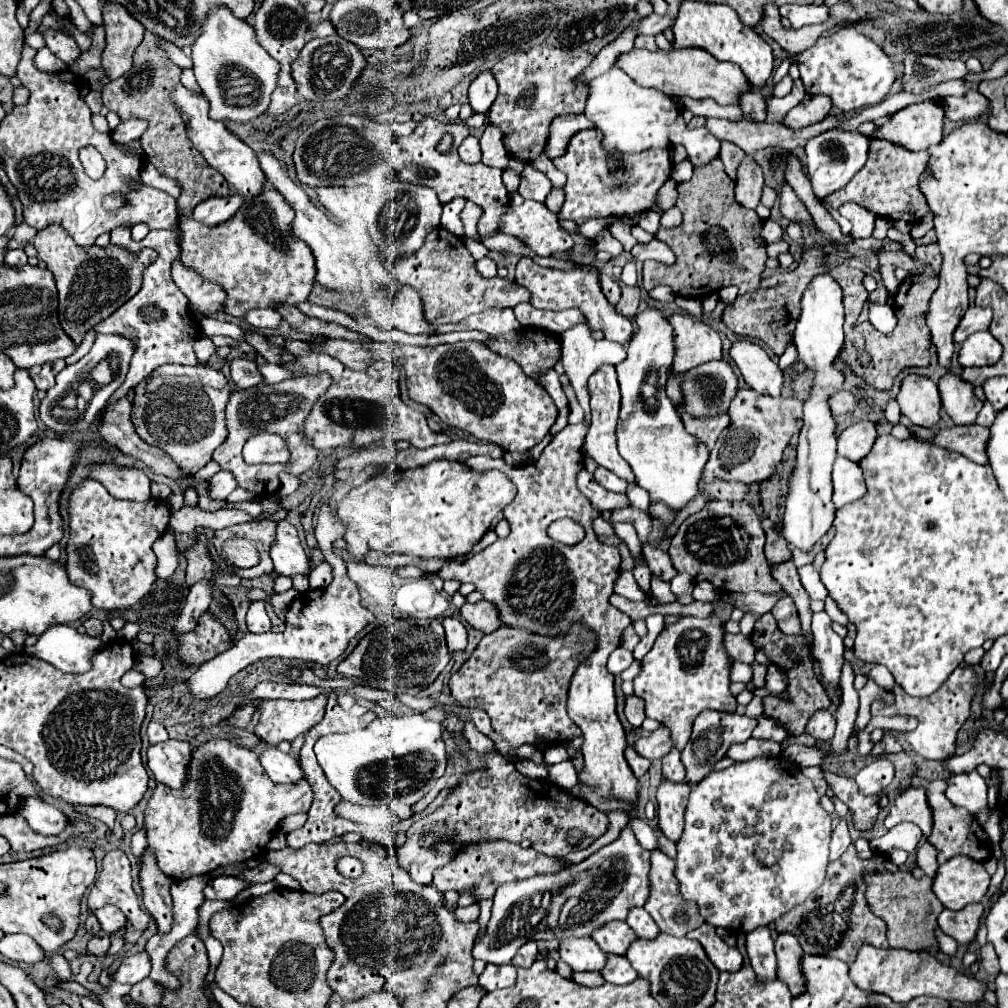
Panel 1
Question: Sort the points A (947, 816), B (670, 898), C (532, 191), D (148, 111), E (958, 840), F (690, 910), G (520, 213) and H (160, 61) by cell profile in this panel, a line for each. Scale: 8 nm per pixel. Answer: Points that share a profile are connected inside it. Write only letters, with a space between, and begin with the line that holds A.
A E
B F
C
D H
G

